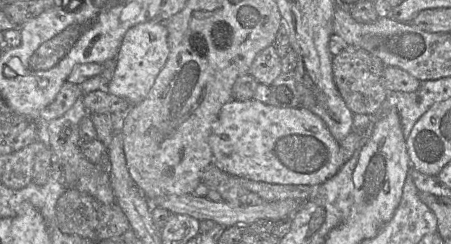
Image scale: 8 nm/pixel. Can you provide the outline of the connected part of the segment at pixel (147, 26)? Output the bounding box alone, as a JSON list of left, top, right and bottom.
[105,18,169,105]

